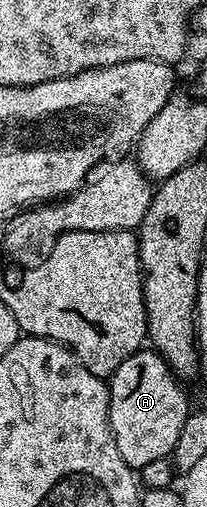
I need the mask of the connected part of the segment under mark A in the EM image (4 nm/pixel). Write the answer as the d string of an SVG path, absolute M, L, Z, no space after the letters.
M154 349L135 351L112 373L109 380L109 425L121 461L133 469L167 459L189 414L184 384Z

